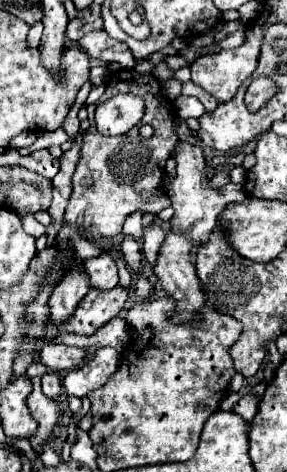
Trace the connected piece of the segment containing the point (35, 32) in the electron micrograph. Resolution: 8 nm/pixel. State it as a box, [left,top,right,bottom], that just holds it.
[27,22,43,48]

